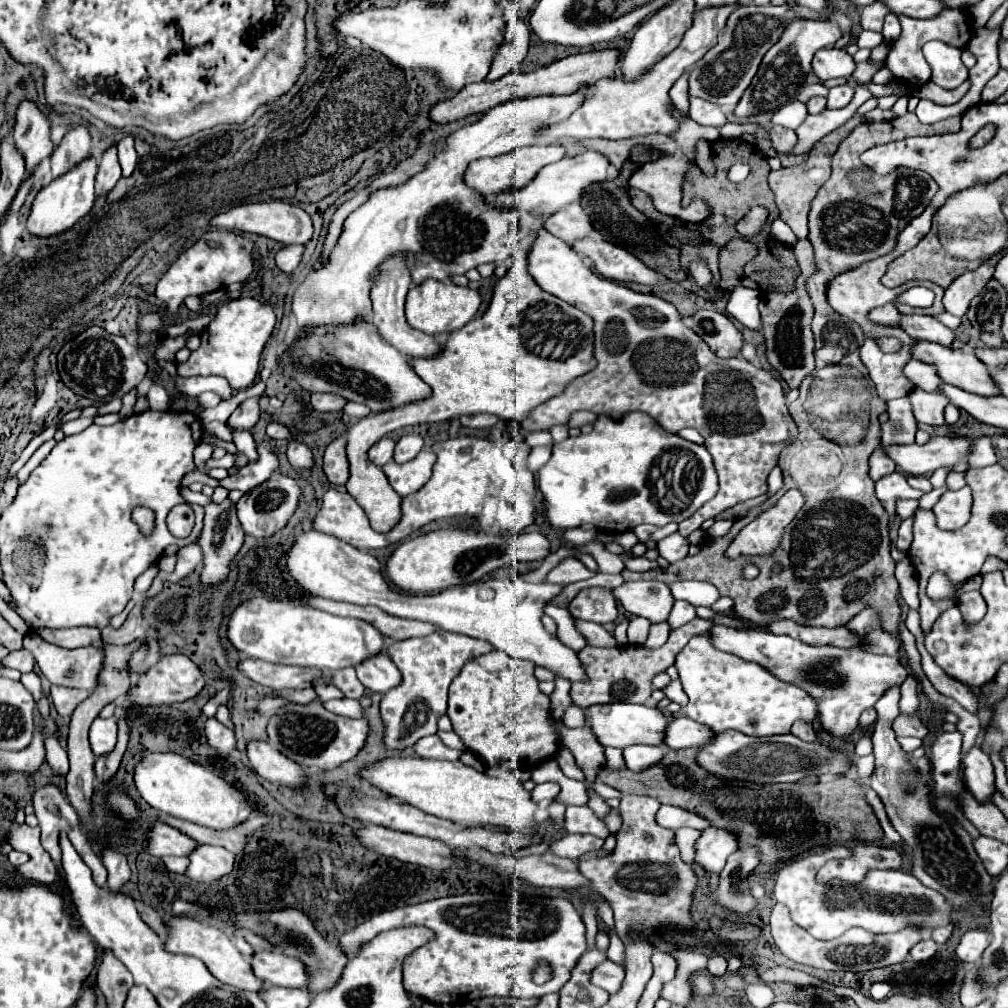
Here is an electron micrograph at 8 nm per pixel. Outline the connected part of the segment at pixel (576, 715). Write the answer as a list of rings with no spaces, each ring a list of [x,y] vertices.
[[[568,707],[562,715],[562,721],[568,727],[582,727],[584,725],[584,711],[580,707]]]

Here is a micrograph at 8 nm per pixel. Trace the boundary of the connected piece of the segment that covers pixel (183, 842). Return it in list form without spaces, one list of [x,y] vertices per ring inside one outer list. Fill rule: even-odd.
[[[154,823],[152,829],[146,833],[144,851],[152,857],[164,857],[164,855],[188,855],[198,843],[176,831],[174,827],[168,827],[166,823]]]

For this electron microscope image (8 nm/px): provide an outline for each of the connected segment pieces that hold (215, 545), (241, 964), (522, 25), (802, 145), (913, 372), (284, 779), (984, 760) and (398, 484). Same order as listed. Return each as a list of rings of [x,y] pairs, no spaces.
[[[224,499],[222,503],[210,501],[204,509],[206,509],[206,517],[204,517],[204,529],[200,535],[200,547],[204,553],[204,571],[202,571],[200,579],[204,585],[214,587],[228,575],[228,565],[244,543],[244,531],[240,527],[234,501],[230,501],[230,499]]]
[[[170,917],[164,921],[168,933],[164,939],[164,949],[170,953],[182,953],[200,959],[208,971],[222,983],[244,989],[244,991],[260,991],[264,983],[254,977],[248,959],[240,955],[240,951],[232,945],[232,941],[222,931],[208,931],[200,921],[194,921],[190,917]]]
[[[524,9],[518,15],[518,19],[514,21],[514,29],[510,29],[506,43],[498,49],[486,81],[494,81],[494,79],[518,69],[518,65],[524,61],[526,51],[528,51],[528,37],[530,37],[530,31],[526,25],[526,15],[528,15],[528,11]]]
[[[856,87],[856,93],[852,97],[852,101],[844,107],[844,109],[836,109],[836,111],[830,111],[830,109],[824,109],[822,113],[818,115],[808,115],[804,119],[804,123],[796,129],[796,135],[798,135],[798,143],[792,147],[792,155],[800,155],[800,153],[808,153],[812,149],[812,145],[822,139],[824,135],[832,133],[836,127],[844,125],[854,113],[856,109],[872,99],[874,95],[866,89],[866,87]]]
[[[910,361],[904,367],[904,377],[914,385],[920,387],[924,391],[934,391],[940,385],[940,377],[936,375],[936,371],[932,371],[932,367],[920,363],[920,361]]]
[[[252,739],[248,741],[246,749],[254,771],[270,783],[276,783],[280,787],[298,787],[304,783],[304,773],[300,771],[300,765],[276,751],[270,743]]]
[[[974,745],[962,757],[962,765],[966,785],[972,795],[976,795],[976,799],[990,799],[990,795],[994,793],[994,767],[980,745]]]
[[[424,447],[416,459],[408,461],[408,463],[388,461],[382,467],[382,471],[388,477],[392,489],[400,497],[406,497],[406,495],[418,491],[430,479],[434,463],[436,463],[436,453],[428,447]]]

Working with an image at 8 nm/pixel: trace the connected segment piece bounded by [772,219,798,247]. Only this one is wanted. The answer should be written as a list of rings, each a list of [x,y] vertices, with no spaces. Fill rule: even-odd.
[[[776,219],[774,223],[772,223],[772,235],[778,239],[778,241],[782,241],[784,245],[794,245],[798,239],[796,239],[796,235],[792,233],[792,229],[782,221],[782,219]]]

